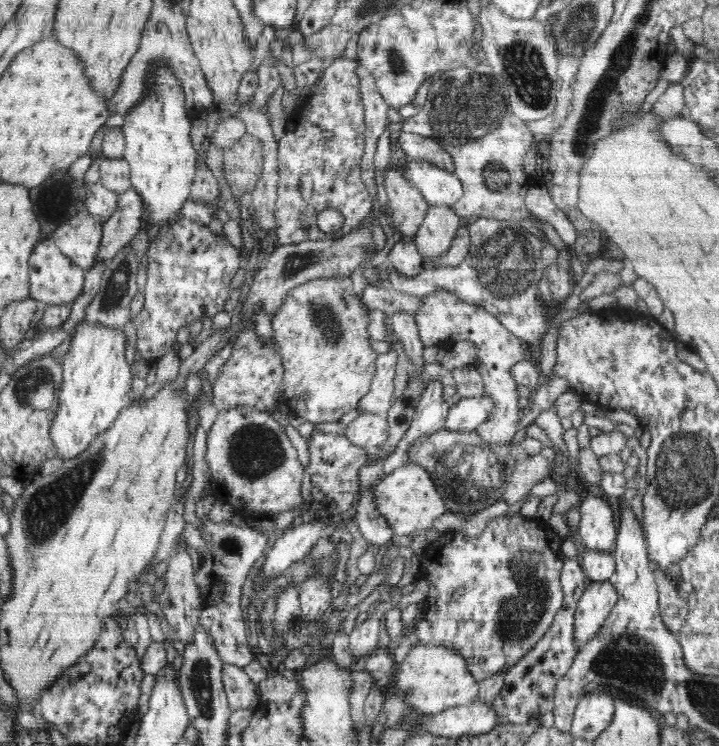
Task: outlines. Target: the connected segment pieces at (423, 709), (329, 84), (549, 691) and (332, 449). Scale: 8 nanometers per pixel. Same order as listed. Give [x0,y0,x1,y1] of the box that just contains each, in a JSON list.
[[395,643,478,716],[275,56,372,245],[500,557,589,724],[300,422,365,522]]

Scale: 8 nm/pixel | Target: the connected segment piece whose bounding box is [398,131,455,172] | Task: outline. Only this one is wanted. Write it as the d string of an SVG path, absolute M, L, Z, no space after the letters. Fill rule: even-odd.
M401 131L398 142L401 146L401 153L408 158L430 162L444 170L455 172L454 162L449 152L431 138Z

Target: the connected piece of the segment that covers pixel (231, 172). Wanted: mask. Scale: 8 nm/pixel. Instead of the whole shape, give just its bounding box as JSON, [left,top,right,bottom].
[223,132,263,196]

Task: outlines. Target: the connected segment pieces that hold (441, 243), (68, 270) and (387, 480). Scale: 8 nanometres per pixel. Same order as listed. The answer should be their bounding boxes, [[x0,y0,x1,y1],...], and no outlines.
[[414,206,460,266],[28,237,86,306],[374,463,446,536]]

